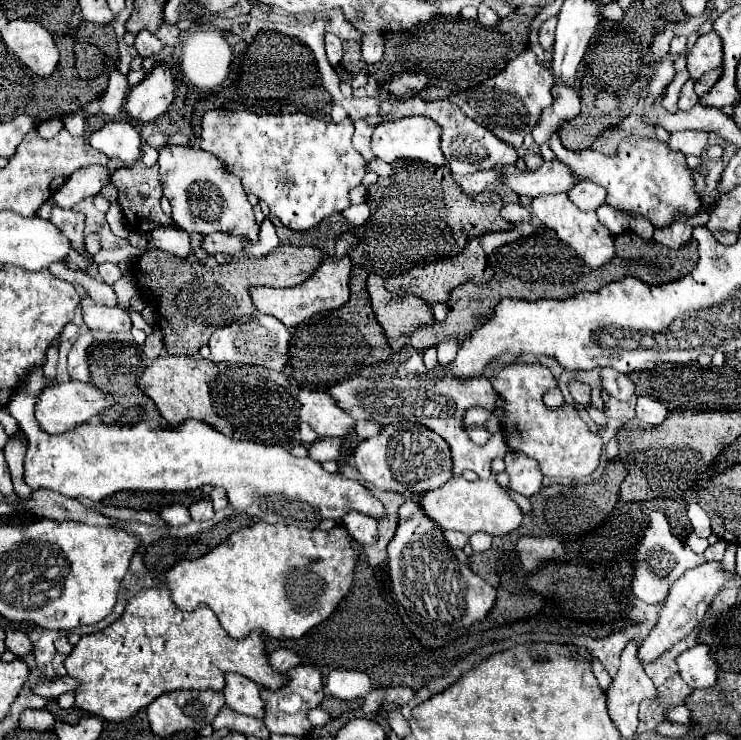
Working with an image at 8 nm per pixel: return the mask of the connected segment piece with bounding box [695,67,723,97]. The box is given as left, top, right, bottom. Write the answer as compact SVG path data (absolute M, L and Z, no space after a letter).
M719 67L719 69L715 69L715 71L709 71L707 75L703 75L703 77L699 79L699 83L695 83L695 93L697 93L699 97L705 95L705 93L719 81L721 73L723 73L723 67Z

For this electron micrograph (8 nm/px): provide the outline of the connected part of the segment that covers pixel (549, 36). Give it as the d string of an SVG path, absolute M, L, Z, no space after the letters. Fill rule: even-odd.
M555 17L547 19L539 31L539 41L545 51L553 53L553 43L555 43Z

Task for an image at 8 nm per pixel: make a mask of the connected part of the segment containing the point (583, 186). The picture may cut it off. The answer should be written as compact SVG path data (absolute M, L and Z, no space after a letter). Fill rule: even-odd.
M577 181L569 191L567 197L581 209L581 211L595 211L605 203L605 191L603 187L591 183L591 181Z

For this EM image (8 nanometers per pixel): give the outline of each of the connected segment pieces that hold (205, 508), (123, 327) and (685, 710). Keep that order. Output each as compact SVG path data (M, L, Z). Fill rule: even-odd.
M197 501L189 507L189 515L193 521L207 521L213 517L213 505L211 501Z
M87 295L81 297L81 311L83 321L91 331L107 331L107 333L119 333L131 329L131 317L127 311L119 307L107 307L91 301Z
M685 705L669 709L669 715L667 715L667 719L675 721L675 723L689 723L689 717L691 717L691 709Z

